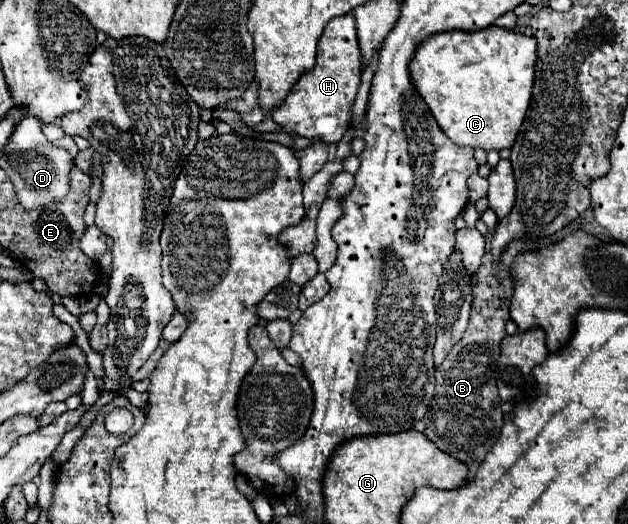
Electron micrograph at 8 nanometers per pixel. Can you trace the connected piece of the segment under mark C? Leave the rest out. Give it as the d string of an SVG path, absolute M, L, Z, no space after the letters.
M490 25L480 31L446 31L436 33L418 45L418 51L414 51L414 57L410 61L410 77L412 85L422 95L440 129L454 143L474 149L480 147L484 151L500 151L512 147L528 111L528 101L534 85L534 59L534 37L526 37L510 29Z

